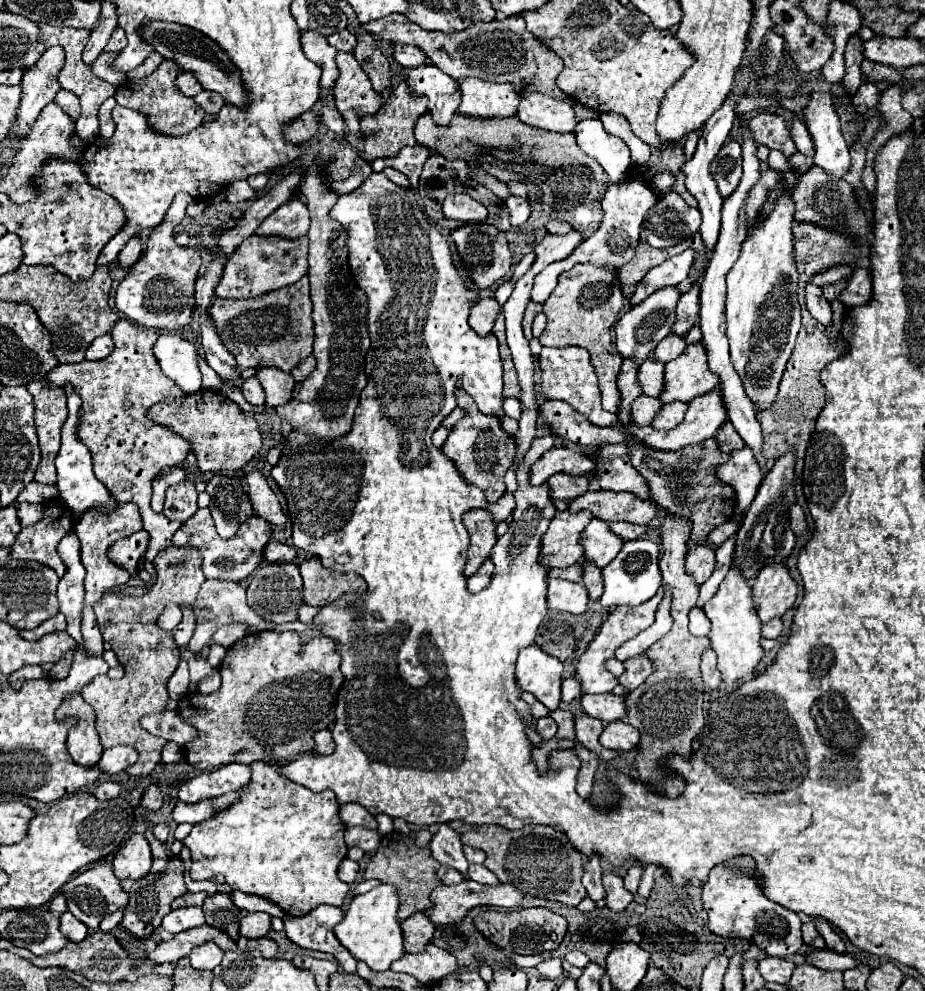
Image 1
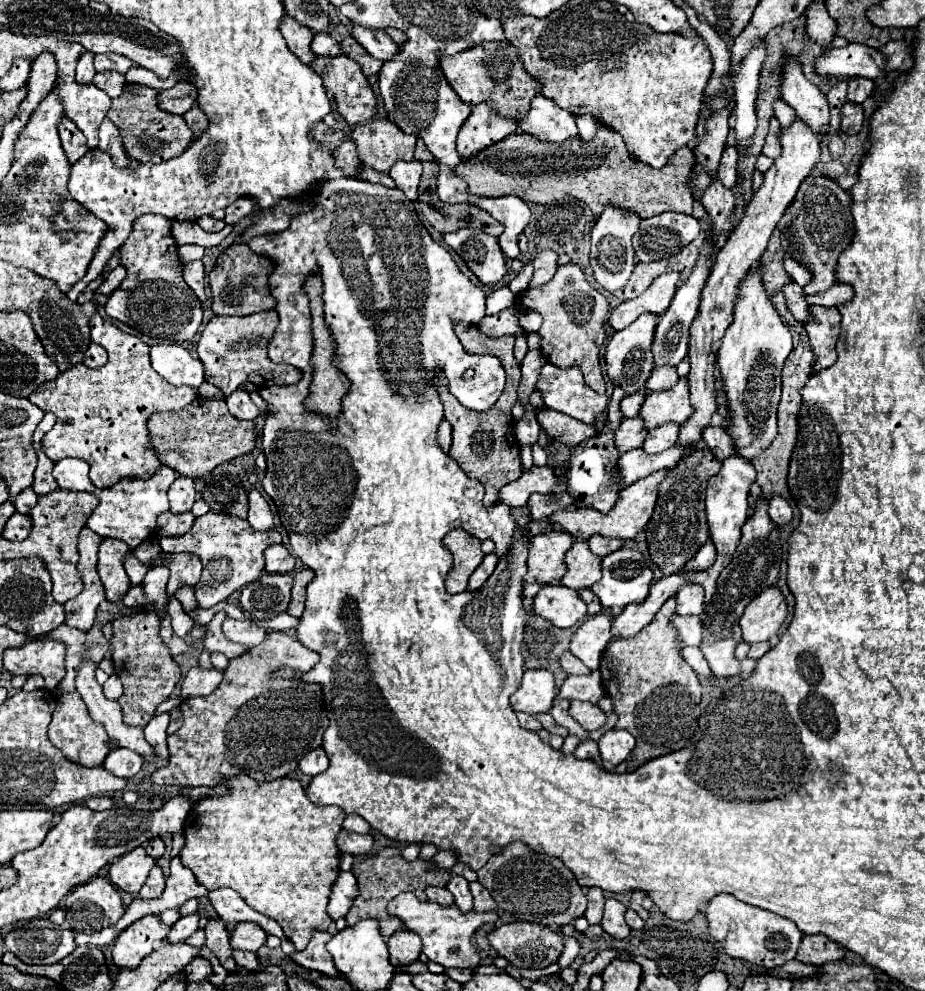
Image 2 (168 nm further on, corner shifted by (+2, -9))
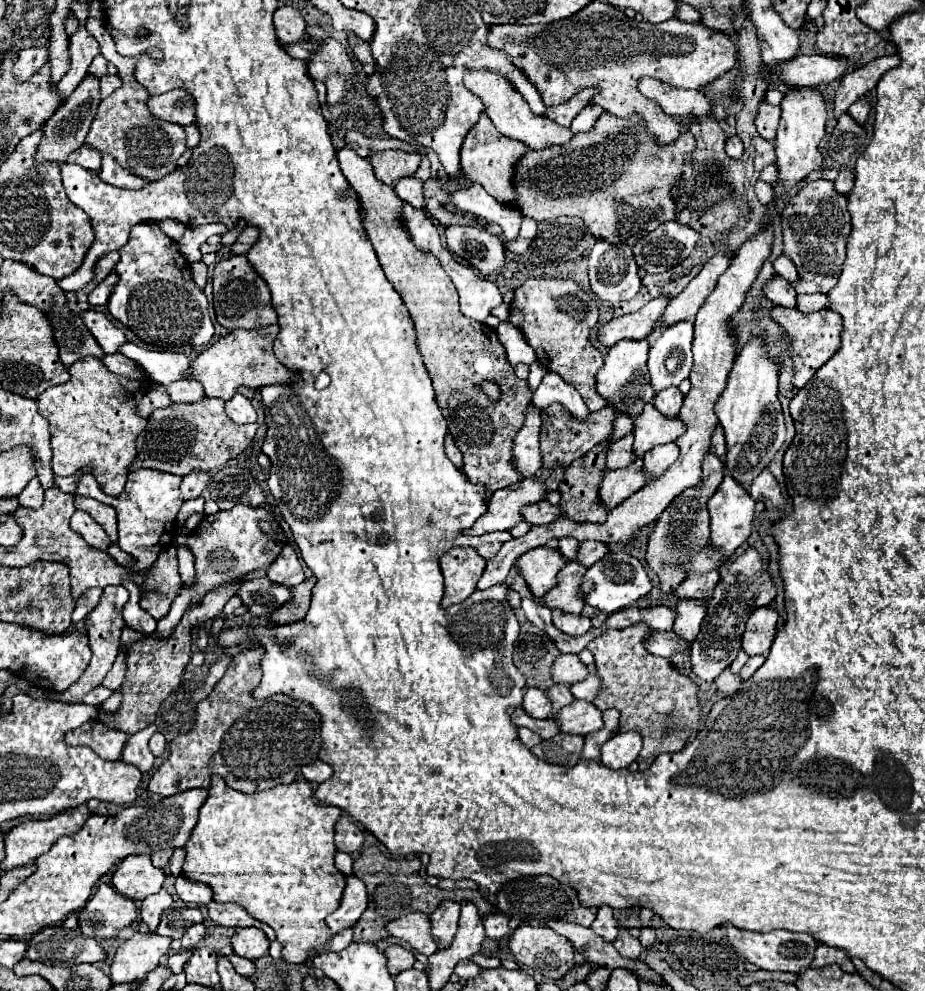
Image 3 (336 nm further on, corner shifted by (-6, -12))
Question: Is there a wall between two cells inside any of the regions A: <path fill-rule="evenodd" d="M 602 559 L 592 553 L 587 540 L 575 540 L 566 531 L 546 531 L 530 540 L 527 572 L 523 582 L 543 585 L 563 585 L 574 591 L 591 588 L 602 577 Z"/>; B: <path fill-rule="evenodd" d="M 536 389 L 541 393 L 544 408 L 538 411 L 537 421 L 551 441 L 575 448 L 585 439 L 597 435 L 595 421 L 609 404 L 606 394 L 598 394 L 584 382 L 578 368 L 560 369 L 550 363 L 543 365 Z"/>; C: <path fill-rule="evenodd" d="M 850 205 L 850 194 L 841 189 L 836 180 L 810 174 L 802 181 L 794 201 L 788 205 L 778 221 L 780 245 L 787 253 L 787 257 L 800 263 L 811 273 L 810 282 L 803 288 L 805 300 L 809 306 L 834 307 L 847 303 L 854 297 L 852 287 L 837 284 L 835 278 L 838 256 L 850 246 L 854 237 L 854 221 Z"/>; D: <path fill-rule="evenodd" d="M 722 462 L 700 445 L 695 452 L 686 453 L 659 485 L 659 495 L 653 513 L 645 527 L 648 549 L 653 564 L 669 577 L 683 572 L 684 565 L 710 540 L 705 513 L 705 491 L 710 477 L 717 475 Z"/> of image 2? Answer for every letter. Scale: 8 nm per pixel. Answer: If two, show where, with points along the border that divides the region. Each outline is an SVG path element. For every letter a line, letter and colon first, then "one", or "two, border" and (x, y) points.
A: two, border (575, 540), (563, 555), (565, 568), (559, 584)
B: two, border (544, 407), (558, 409), (585, 423), (593, 422)
C: two, border (836, 284), (826, 290), (805, 295)
D: one

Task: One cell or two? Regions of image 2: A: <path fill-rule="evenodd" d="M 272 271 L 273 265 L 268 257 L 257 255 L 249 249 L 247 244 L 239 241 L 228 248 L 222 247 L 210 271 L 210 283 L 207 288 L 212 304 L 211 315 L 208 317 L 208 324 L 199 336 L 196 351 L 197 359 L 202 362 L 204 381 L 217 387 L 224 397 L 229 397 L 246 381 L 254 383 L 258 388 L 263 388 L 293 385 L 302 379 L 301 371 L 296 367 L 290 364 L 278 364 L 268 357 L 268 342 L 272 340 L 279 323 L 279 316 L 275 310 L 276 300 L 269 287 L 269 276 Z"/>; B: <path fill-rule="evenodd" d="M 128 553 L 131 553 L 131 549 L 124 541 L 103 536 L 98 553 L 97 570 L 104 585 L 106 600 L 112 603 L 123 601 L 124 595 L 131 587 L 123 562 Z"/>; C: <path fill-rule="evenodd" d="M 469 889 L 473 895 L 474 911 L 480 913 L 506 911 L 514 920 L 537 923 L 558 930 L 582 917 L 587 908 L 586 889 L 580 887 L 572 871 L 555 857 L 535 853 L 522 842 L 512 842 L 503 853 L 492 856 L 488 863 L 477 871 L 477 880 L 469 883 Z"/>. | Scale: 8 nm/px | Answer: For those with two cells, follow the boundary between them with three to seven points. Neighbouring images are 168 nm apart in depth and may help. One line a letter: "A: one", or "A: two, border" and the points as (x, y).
A: two, border (274, 309), (260, 310), (243, 316), (211, 315)
B: one
C: two, border (477, 879), (490, 894), (498, 910)

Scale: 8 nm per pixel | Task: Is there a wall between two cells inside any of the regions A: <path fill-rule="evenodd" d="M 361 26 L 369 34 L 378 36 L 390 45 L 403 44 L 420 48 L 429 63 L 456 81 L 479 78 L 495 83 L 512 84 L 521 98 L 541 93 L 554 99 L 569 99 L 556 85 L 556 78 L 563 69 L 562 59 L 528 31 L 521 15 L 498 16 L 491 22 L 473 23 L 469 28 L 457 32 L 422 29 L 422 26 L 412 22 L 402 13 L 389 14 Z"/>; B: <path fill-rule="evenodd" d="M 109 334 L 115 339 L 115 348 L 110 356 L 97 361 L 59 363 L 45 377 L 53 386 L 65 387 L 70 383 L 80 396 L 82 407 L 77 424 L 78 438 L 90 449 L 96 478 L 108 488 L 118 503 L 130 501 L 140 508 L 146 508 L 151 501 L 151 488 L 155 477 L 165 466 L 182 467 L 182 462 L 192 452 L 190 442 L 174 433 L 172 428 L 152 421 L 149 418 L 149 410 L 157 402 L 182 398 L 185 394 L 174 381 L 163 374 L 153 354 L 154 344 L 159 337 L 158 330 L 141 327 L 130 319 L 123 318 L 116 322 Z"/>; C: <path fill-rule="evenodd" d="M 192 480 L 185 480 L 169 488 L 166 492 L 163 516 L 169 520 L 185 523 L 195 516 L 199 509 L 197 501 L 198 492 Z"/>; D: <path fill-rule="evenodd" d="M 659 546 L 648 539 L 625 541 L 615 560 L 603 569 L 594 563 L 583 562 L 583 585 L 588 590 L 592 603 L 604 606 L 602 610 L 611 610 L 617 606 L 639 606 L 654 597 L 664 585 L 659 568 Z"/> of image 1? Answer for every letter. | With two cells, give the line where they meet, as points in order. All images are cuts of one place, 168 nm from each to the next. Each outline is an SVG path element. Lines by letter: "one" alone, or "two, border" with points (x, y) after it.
A: one
B: one
C: one
D: two, border (602, 569), (600, 573), (603, 580), (603, 591), (597, 602)

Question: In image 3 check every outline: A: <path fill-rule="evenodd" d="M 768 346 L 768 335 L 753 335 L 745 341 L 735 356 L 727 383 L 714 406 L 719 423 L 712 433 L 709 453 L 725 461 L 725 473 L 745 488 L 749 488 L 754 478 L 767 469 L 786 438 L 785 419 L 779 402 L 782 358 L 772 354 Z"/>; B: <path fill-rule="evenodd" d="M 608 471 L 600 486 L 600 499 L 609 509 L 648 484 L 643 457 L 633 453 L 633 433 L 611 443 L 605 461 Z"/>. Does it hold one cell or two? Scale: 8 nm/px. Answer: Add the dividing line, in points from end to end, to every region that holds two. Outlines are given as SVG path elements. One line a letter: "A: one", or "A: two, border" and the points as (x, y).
A: two, border (719, 423), (723, 429), (725, 439), (725, 460)
B: two, border (635, 457), (623, 467), (608, 469)

